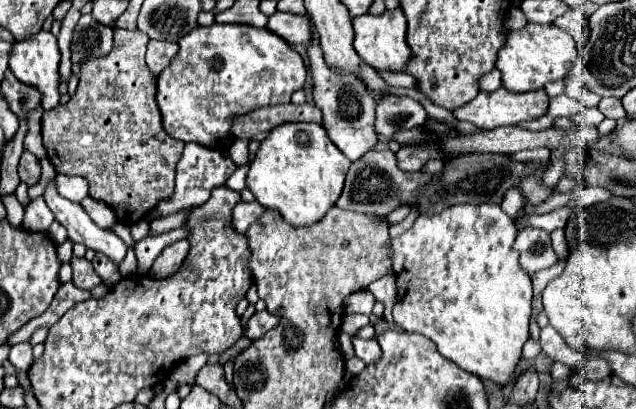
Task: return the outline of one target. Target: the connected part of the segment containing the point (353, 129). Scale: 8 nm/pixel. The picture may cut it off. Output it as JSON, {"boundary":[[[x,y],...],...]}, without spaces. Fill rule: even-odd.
{"boundary":[[[312,29],[312,33],[314,33],[314,39],[312,39],[312,45],[308,49],[308,59],[310,59],[312,79],[314,79],[314,103],[324,113],[322,125],[326,127],[328,137],[336,143],[336,147],[350,161],[358,161],[368,151],[372,151],[376,147],[376,143],[378,143],[378,133],[376,133],[376,127],[374,127],[376,105],[370,99],[370,95],[366,95],[366,89],[362,87],[360,81],[356,81],[354,77],[336,75],[332,69],[326,67],[324,57],[320,53],[320,47],[316,45],[316,31]]]}

